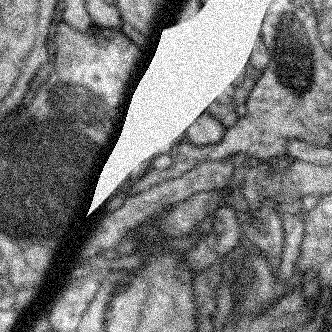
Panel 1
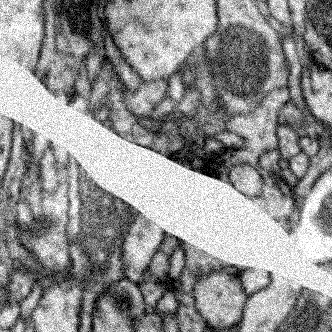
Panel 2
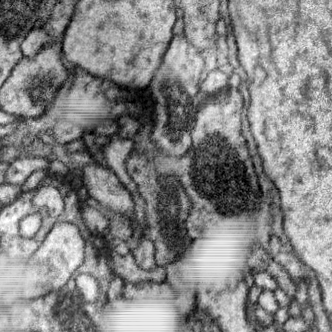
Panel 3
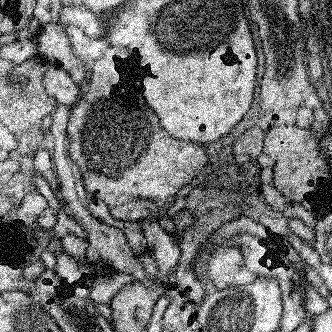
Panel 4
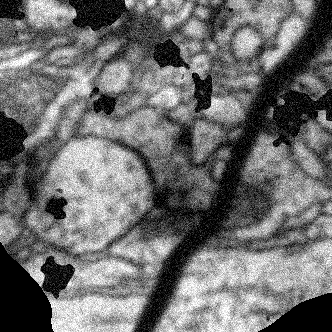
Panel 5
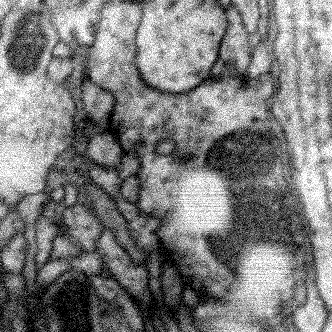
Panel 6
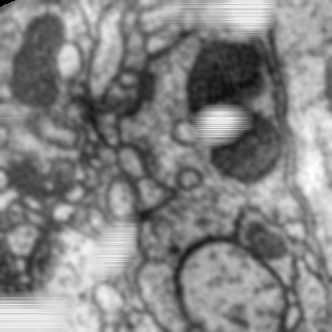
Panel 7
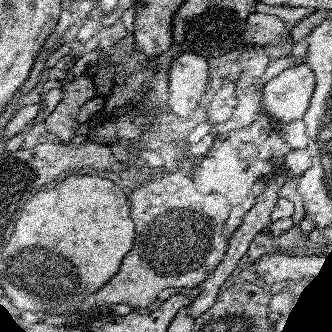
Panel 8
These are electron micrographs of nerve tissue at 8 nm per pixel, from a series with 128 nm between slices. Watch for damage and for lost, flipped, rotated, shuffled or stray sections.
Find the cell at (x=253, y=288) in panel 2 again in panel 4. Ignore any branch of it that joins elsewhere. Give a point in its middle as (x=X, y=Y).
(x=104, y=287)

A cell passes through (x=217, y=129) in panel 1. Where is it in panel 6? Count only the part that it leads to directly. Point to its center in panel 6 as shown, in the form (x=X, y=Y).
(x=104, y=149)

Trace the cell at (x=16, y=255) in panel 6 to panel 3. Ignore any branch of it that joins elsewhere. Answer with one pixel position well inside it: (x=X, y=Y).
(x=50, y=269)

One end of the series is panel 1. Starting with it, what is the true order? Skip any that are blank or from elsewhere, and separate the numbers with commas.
1, 6, 7, 5, 3, 2, 8, 4

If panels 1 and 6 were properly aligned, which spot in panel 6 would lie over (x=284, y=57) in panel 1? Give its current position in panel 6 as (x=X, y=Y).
(x=33, y=58)

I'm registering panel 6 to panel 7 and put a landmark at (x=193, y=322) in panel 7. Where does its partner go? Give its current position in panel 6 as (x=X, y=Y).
(x=128, y=24)

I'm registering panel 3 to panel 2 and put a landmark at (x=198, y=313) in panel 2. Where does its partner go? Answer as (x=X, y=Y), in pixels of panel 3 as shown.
(x=73, y=282)

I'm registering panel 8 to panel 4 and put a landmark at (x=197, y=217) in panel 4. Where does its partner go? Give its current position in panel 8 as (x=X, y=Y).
(x=170, y=127)

